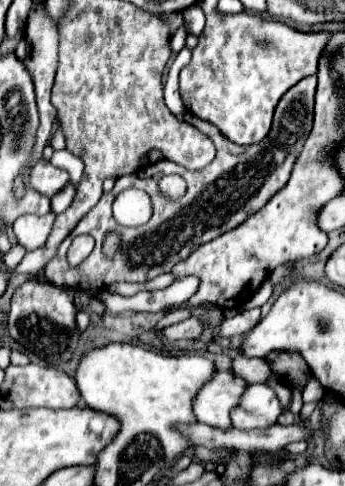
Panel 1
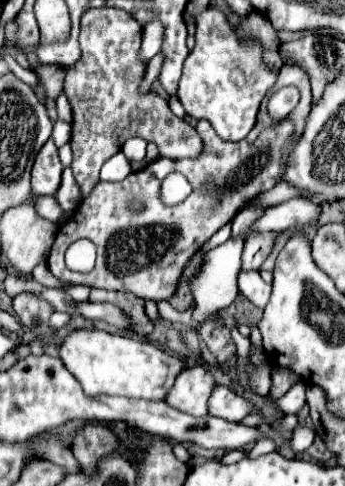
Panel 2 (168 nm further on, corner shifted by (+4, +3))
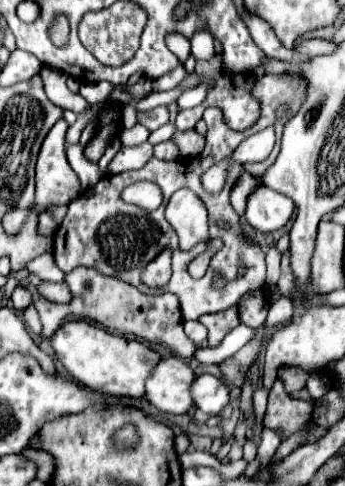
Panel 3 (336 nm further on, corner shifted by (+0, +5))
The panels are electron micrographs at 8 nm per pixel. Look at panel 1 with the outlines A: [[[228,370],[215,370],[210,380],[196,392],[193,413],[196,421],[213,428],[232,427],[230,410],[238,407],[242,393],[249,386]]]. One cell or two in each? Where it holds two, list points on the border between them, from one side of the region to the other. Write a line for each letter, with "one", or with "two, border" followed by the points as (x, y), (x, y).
A: one

